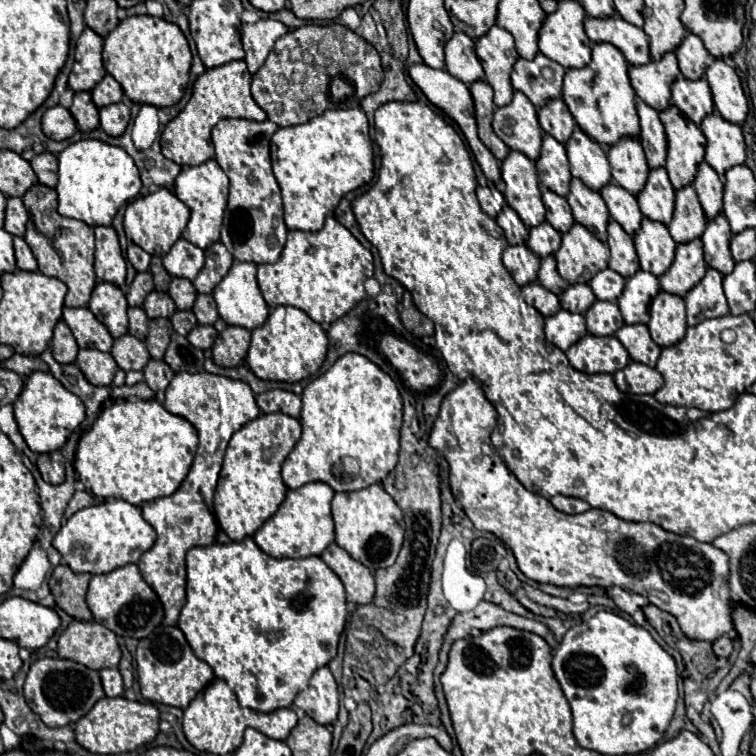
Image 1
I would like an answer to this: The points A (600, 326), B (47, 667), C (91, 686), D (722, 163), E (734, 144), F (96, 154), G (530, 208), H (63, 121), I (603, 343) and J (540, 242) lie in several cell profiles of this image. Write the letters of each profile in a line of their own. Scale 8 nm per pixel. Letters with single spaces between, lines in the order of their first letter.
A
B C
D E
F
G
H
I
J

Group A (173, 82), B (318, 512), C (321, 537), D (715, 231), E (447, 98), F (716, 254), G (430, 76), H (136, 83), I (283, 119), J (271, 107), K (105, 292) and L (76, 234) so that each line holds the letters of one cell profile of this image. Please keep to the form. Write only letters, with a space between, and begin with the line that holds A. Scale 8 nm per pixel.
A H
B C
D F
E G
I J
K
L

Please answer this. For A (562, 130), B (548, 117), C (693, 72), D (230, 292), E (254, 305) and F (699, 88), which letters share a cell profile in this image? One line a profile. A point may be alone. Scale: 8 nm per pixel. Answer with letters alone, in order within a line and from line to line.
A B
C
D E
F

